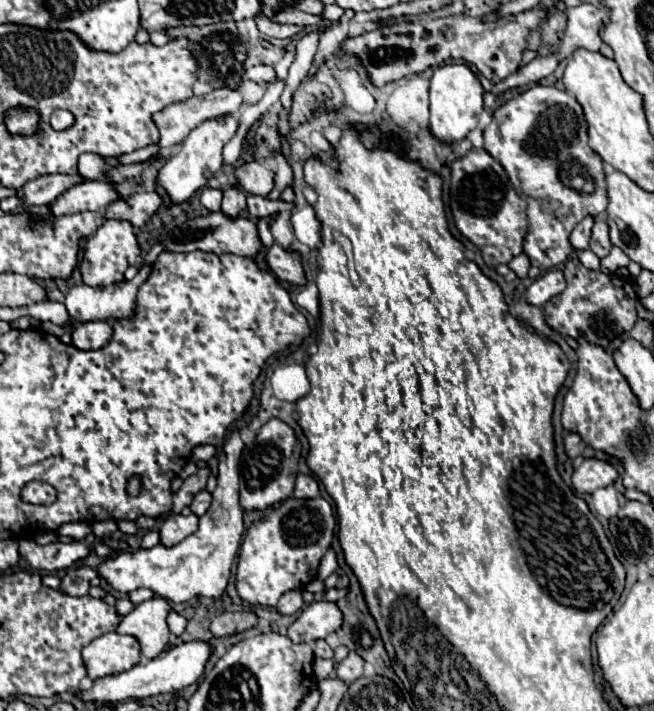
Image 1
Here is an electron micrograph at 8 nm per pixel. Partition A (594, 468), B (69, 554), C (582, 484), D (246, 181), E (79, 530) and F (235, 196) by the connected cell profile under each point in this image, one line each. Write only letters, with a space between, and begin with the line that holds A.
A C
B
D
E
F

